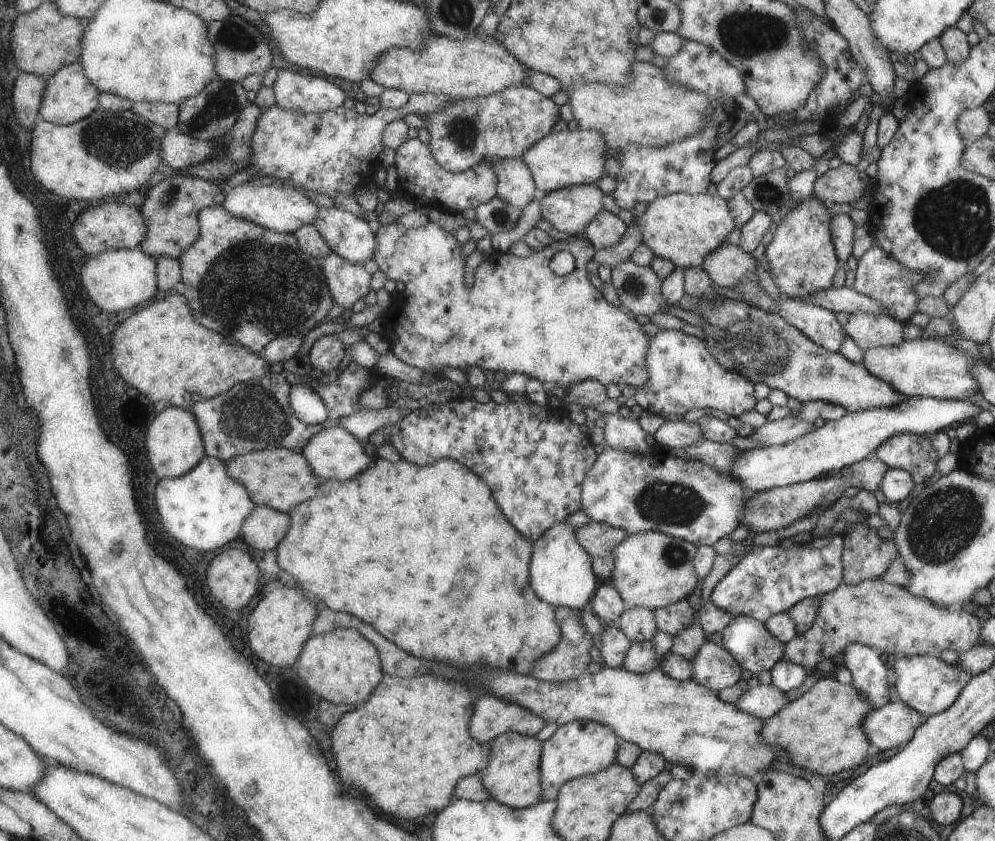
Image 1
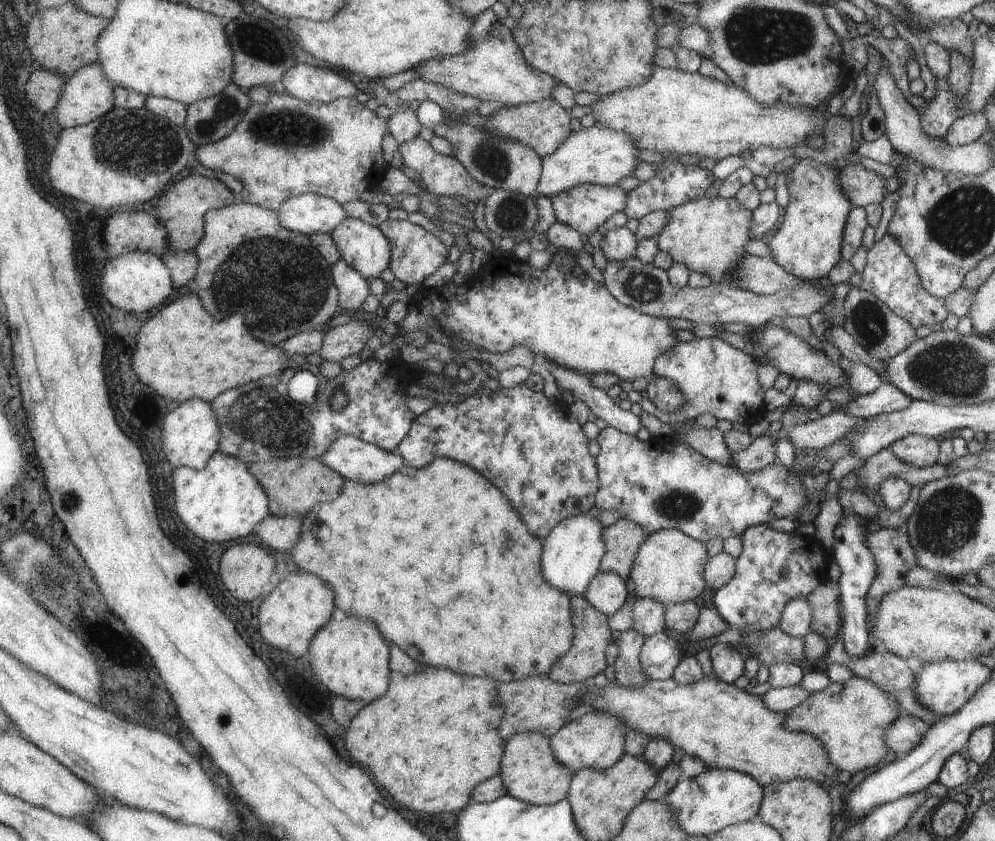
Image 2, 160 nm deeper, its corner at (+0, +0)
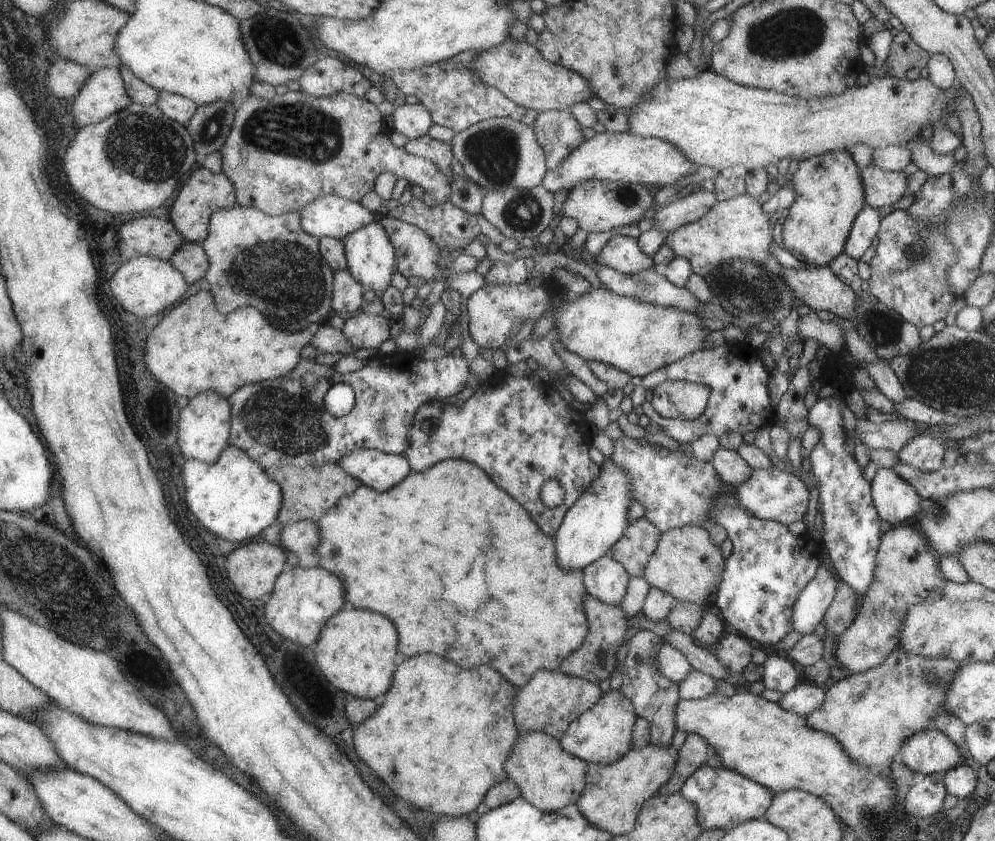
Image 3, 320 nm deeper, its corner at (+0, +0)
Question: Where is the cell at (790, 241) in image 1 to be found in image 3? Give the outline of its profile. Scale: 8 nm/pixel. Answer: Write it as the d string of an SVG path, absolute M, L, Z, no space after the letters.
M838 150L824 152L823 155L812 156L794 164L788 174L795 196L788 206L788 213L779 229L779 245L787 250L799 261L805 262L809 268L827 266L831 259L835 259L844 250L844 243L848 238L857 214L863 209L863 191L860 169L855 164L849 151Z

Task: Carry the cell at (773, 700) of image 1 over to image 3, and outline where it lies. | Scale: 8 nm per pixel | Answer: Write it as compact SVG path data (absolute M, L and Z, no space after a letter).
M801 678L791 690L783 693L783 697L777 703L789 712L806 717L819 708L823 699L823 686L814 685L809 681L805 682L805 679Z

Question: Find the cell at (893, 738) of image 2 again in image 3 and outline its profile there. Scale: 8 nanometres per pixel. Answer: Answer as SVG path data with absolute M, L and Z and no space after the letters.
M933 727L906 739L899 753L903 766L917 778L939 771L943 774L956 765L963 764L957 744Z

